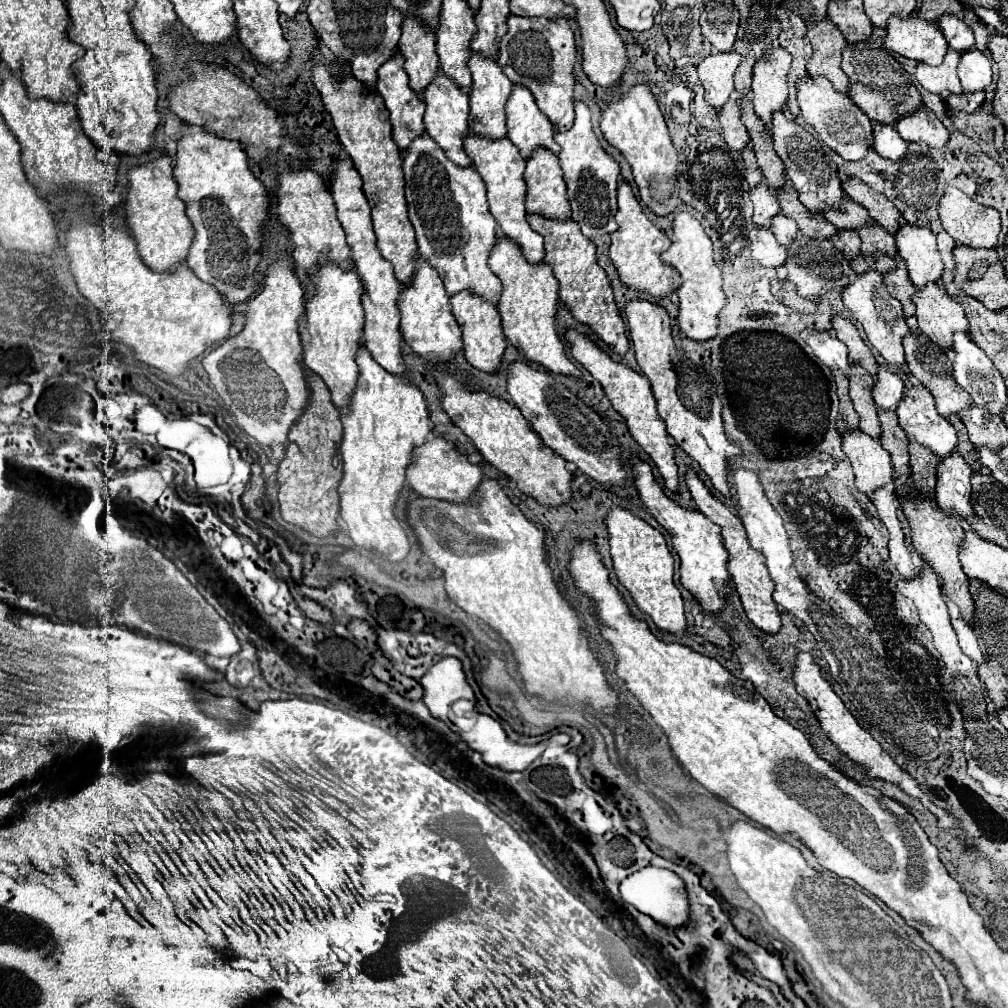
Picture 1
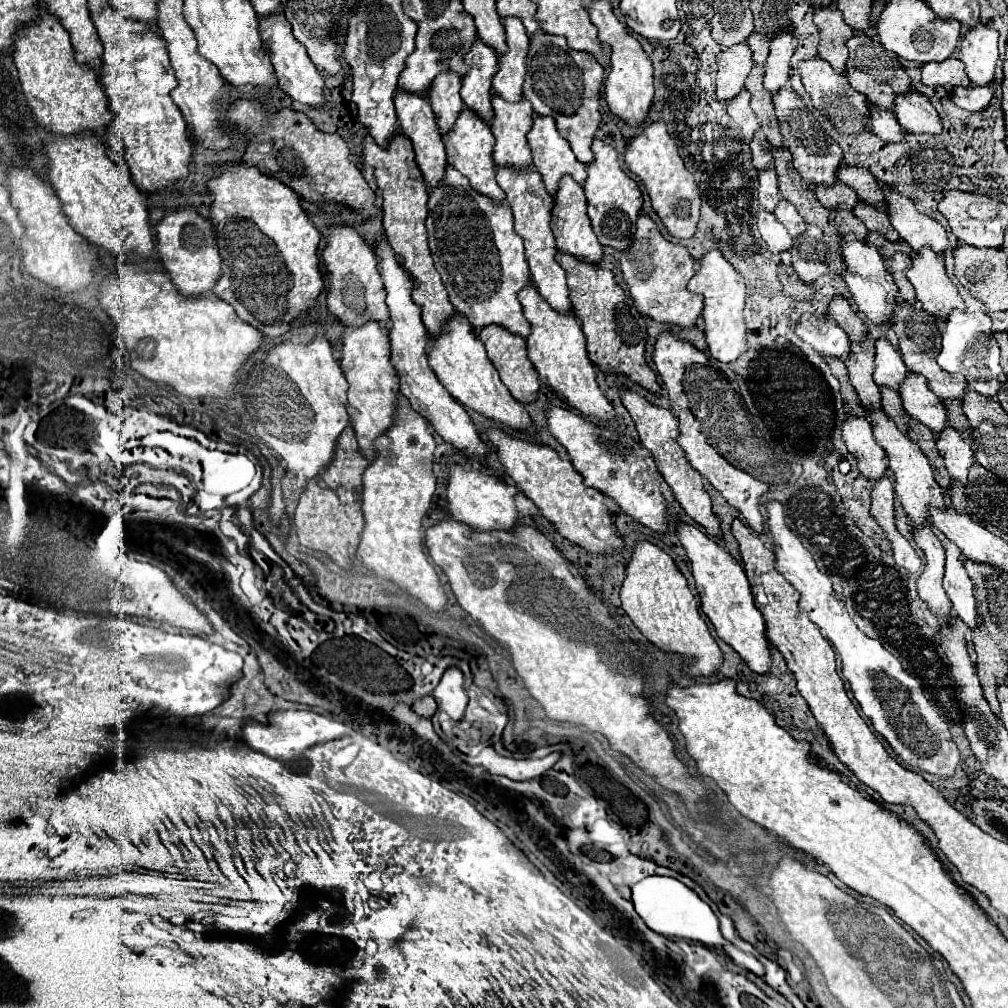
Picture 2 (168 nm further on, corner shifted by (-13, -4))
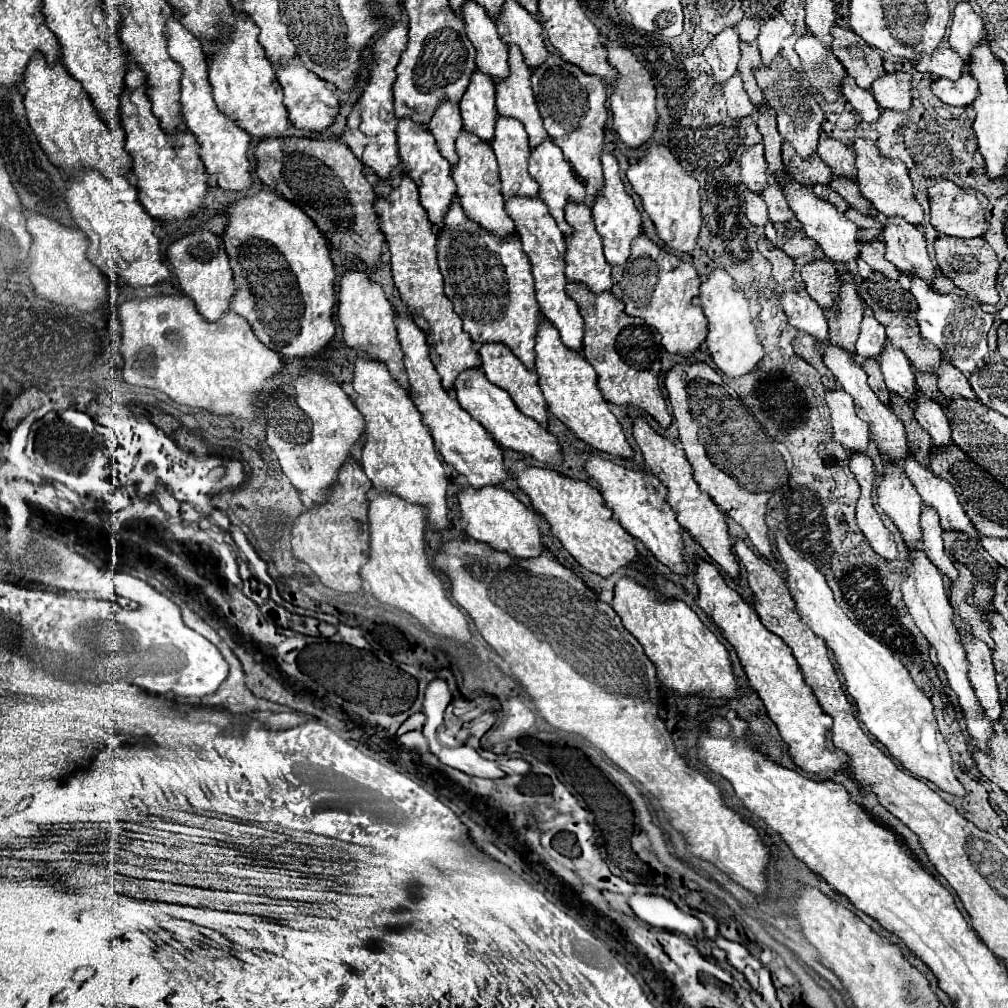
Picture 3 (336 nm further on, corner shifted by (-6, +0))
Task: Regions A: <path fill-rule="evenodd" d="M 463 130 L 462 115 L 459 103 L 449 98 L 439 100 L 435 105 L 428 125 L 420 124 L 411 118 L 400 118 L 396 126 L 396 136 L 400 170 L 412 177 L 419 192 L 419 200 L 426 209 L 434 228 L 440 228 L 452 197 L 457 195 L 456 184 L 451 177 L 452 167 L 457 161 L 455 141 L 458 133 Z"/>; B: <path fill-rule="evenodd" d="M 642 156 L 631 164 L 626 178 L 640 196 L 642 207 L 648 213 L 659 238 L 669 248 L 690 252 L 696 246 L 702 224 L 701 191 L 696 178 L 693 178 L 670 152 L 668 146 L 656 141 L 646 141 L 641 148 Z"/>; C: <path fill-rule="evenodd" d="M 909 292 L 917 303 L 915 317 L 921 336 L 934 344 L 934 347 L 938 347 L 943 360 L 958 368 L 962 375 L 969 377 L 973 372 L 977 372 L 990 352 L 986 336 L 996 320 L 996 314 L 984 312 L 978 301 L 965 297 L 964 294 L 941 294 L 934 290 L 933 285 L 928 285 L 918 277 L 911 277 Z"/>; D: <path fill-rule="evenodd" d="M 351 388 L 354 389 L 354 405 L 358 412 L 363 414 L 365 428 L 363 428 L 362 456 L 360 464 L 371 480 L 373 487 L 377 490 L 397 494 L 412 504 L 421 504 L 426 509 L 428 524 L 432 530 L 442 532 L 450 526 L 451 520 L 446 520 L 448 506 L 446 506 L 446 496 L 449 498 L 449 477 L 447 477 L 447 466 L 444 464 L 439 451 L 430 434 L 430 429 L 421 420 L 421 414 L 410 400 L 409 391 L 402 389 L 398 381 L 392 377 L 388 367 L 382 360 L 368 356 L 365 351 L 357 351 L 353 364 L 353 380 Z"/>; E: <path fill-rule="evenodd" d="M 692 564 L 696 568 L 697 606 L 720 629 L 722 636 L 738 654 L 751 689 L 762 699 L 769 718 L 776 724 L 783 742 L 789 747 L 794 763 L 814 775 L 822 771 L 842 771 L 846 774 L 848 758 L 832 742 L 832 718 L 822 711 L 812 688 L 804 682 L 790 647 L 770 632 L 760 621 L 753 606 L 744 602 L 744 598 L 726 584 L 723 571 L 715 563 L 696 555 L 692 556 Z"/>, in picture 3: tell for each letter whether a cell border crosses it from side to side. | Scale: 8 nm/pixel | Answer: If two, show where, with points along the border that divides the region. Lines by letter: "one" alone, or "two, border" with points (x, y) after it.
A: two, border (427, 125), (426, 127), (433, 135), (438, 151), (452, 165)
B: one
C: one
D: one
E: one

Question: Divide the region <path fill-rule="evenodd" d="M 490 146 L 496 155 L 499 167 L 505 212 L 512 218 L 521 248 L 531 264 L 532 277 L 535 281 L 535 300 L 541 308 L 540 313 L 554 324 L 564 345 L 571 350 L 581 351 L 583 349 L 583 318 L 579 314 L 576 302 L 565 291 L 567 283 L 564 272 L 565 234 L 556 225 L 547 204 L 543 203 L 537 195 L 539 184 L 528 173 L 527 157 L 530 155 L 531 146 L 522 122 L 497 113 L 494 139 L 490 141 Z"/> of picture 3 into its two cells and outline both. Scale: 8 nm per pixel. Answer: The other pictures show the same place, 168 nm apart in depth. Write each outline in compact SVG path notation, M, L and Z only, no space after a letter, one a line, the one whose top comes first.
M497 113L494 139L490 141L490 146L496 155L499 167L499 180L503 199L510 199L512 196L518 195L537 196L539 184L528 173L527 157L530 155L531 146L529 144L529 136L522 122Z
M512 196L504 201L505 212L515 224L515 233L519 236L521 248L531 264L534 277L535 300L538 301L540 313L554 324L564 345L571 350L583 349L583 318L580 316L576 302L565 291L567 277L564 272L564 255L566 243L556 221L548 211L546 203L540 196Z

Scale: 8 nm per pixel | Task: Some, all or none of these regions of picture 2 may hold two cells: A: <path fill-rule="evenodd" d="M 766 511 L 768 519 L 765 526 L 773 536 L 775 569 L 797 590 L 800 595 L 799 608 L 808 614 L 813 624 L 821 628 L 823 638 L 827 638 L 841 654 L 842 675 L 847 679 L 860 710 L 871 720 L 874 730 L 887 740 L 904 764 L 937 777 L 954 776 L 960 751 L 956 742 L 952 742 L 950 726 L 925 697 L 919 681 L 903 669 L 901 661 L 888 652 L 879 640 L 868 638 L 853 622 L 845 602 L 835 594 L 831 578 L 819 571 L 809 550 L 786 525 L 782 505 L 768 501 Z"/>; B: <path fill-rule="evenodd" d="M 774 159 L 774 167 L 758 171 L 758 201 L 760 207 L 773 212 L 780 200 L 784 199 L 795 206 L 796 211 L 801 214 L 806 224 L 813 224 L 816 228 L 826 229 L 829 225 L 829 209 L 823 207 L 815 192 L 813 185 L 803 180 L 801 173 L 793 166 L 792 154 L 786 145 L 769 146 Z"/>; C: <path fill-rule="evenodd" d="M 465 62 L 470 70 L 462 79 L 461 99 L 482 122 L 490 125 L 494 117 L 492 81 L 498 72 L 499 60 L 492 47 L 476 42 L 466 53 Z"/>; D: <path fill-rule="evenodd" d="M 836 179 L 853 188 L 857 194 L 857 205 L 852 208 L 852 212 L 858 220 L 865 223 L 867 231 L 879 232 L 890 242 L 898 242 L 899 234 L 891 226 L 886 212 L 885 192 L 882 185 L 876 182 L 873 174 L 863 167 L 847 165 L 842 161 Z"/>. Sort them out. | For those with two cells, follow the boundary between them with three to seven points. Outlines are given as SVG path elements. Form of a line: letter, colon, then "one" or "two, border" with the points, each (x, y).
A: one
B: two, border (774, 167), (778, 193), (782, 198)
C: one
D: two, border (858, 199), (867, 201), (878, 209), (885, 211)

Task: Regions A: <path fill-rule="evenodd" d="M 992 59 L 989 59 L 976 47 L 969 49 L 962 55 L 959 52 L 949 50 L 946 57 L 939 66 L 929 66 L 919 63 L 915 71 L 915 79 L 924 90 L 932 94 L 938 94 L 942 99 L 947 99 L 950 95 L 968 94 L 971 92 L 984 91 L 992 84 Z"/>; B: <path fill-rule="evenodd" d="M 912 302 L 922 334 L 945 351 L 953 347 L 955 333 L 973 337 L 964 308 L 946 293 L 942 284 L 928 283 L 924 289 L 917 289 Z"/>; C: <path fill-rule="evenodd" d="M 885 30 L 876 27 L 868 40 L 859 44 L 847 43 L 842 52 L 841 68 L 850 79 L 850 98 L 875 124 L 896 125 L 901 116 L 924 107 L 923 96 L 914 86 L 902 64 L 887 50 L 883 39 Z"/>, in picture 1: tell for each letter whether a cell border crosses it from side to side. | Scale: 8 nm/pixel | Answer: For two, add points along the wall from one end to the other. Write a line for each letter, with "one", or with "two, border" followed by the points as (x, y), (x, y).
A: two, border (961, 55), (956, 75), (963, 92)
B: one
C: one

